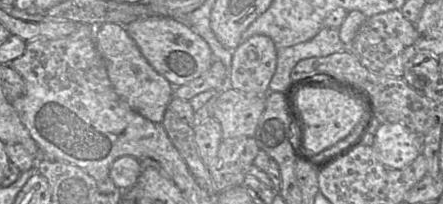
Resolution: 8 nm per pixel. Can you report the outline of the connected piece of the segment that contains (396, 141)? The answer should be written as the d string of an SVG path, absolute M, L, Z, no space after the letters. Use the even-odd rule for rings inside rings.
M381 122L372 149L384 166L404 169L422 153L422 136L402 123Z

